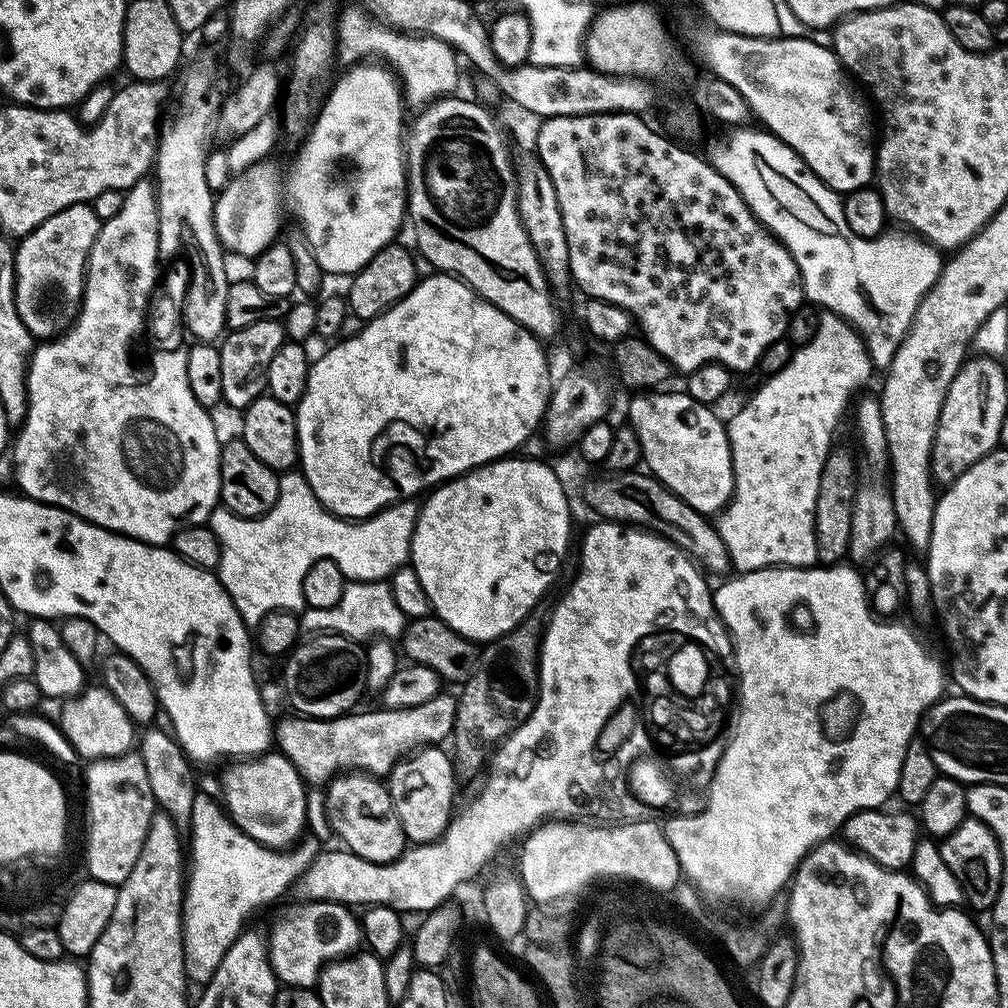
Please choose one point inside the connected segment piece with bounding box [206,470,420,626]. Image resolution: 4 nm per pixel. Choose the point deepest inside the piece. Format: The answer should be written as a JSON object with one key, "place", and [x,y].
{"place":[263,560]}

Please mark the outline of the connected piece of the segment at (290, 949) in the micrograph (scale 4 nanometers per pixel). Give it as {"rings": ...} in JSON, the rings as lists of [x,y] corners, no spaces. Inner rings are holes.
{"rings":[[[310,900],[307,902],[296,902],[296,905],[293,908],[288,908],[276,921],[272,924],[272,929],[267,929],[266,939],[268,942],[268,957],[272,963],[272,972],[276,975],[277,981],[281,985],[290,987],[290,988],[310,988],[315,989],[317,987],[318,981],[320,979],[320,971],[327,964],[331,964],[334,960],[339,960],[342,956],[351,956],[361,947],[362,944],[362,924],[358,919],[357,913],[356,916],[351,907],[347,904],[335,904],[332,900]]]}

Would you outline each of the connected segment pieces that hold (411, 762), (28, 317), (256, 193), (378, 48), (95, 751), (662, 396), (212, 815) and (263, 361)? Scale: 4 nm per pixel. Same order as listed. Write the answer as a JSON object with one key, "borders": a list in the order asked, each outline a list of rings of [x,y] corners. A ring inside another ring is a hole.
{"borders":[[[[424,746],[413,751],[407,758],[399,760],[386,777],[386,787],[392,795],[394,810],[398,814],[398,822],[402,826],[405,837],[412,844],[428,844],[443,836],[448,829],[448,823],[452,821],[454,807],[452,799],[456,796],[456,780],[458,773],[454,767],[454,760],[451,755],[443,752],[440,746]]],[[[75,204],[42,222],[15,245],[18,318],[37,341],[68,331],[80,313],[88,255],[100,232],[101,220],[88,204]]],[[[268,158],[259,160],[253,168],[241,171],[235,178],[229,179],[227,186],[215,197],[216,209],[214,210],[214,226],[216,227],[216,233],[218,234],[221,244],[224,245],[225,249],[227,249],[231,255],[233,252],[236,256],[249,256],[249,258],[255,258],[262,254],[262,250],[266,250],[271,244],[277,243],[279,236],[276,235],[280,232],[280,172],[270,161],[271,159]]],[[[363,7],[360,8],[352,8],[345,16],[343,13],[339,17],[336,38],[341,65],[344,63],[344,66],[351,66],[361,63],[365,58],[379,58],[400,77],[405,105],[413,110],[427,108],[436,100],[443,100],[457,91],[461,61],[455,48],[433,36],[413,36],[397,32],[396,29],[381,24]]],[[[103,686],[95,687],[85,687],[83,692],[79,692],[77,696],[69,696],[59,705],[58,723],[62,734],[70,742],[77,757],[84,762],[114,758],[131,752],[138,736],[132,719],[126,714],[126,710],[122,710],[118,698],[114,698],[114,694],[110,694]]],[[[644,390],[628,404],[627,423],[638,434],[640,451],[647,471],[665,484],[675,496],[682,498],[686,506],[698,510],[709,518],[721,513],[728,505],[735,490],[734,466],[731,460],[730,442],[727,440],[725,421],[712,413],[707,404],[698,402],[687,391],[668,392],[669,390]]],[[[197,791],[188,824],[190,833],[192,832],[192,854],[190,850],[190,863],[186,868],[184,885],[184,972],[189,981],[197,986],[203,986],[212,979],[226,950],[230,950],[240,933],[245,931],[247,924],[244,923],[263,904],[278,899],[287,888],[289,891],[318,855],[318,847],[309,838],[301,839],[287,850],[267,848],[264,844],[259,844],[232,821],[231,816],[217,801],[216,805],[212,800],[215,799],[209,793]]],[[[279,320],[254,322],[254,326],[233,328],[219,341],[222,358],[222,394],[223,403],[232,408],[243,410],[262,395],[268,386],[268,371],[274,354],[286,342],[284,325]]]]}

